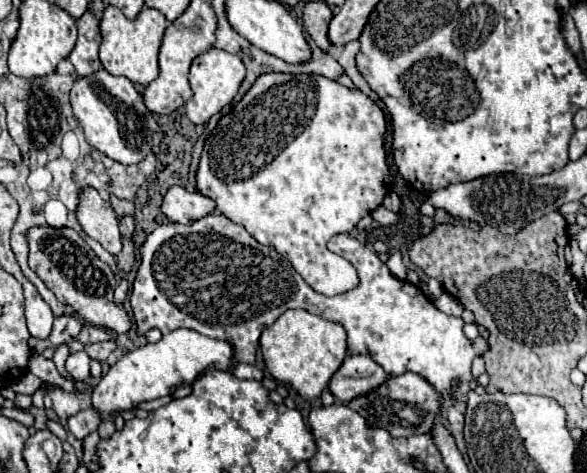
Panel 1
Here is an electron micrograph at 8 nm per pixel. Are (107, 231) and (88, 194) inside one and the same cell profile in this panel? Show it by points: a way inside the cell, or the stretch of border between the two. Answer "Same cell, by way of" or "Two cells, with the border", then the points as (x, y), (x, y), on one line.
Same cell, by way of (96, 212)

